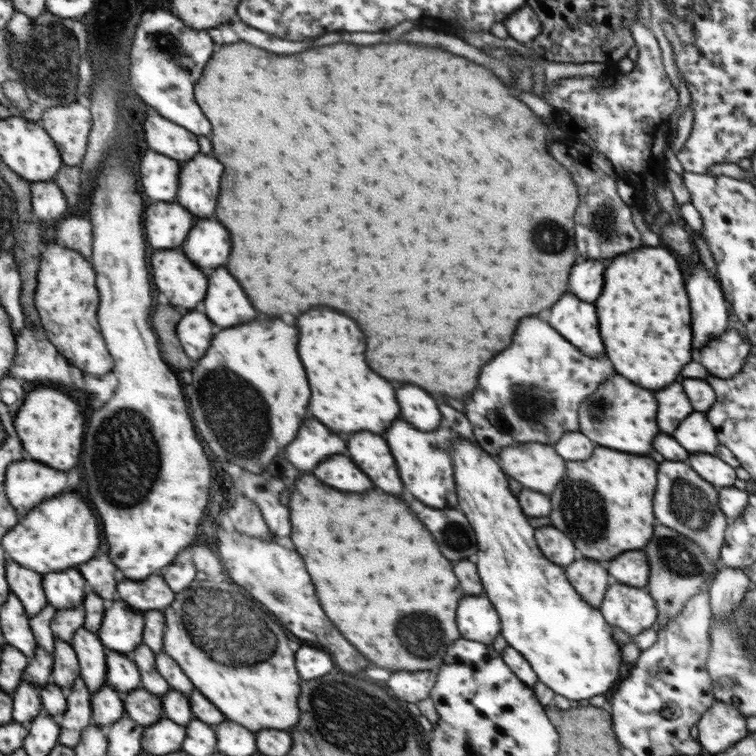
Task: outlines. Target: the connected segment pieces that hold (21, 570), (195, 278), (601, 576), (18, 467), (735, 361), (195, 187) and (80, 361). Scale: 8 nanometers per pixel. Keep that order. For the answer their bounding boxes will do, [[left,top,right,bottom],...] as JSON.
[[10,560,51,616],[154,250,210,308],[564,560,608,607],[6,460,68,516],[700,328,751,378],[180,154,222,218],[36,242,117,377]]

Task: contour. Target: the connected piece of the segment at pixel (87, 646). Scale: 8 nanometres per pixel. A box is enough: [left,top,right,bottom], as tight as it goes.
[73,627,109,691]

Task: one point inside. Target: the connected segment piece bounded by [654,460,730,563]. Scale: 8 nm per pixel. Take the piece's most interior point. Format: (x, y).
(699, 516)

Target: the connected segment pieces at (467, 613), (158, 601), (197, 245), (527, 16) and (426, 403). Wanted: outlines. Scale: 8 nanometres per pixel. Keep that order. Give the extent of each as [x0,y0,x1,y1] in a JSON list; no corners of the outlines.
[[458,595,500,642],[120,576,177,610],[186,218,232,268],[503,4,542,45],[398,386,442,432]]

